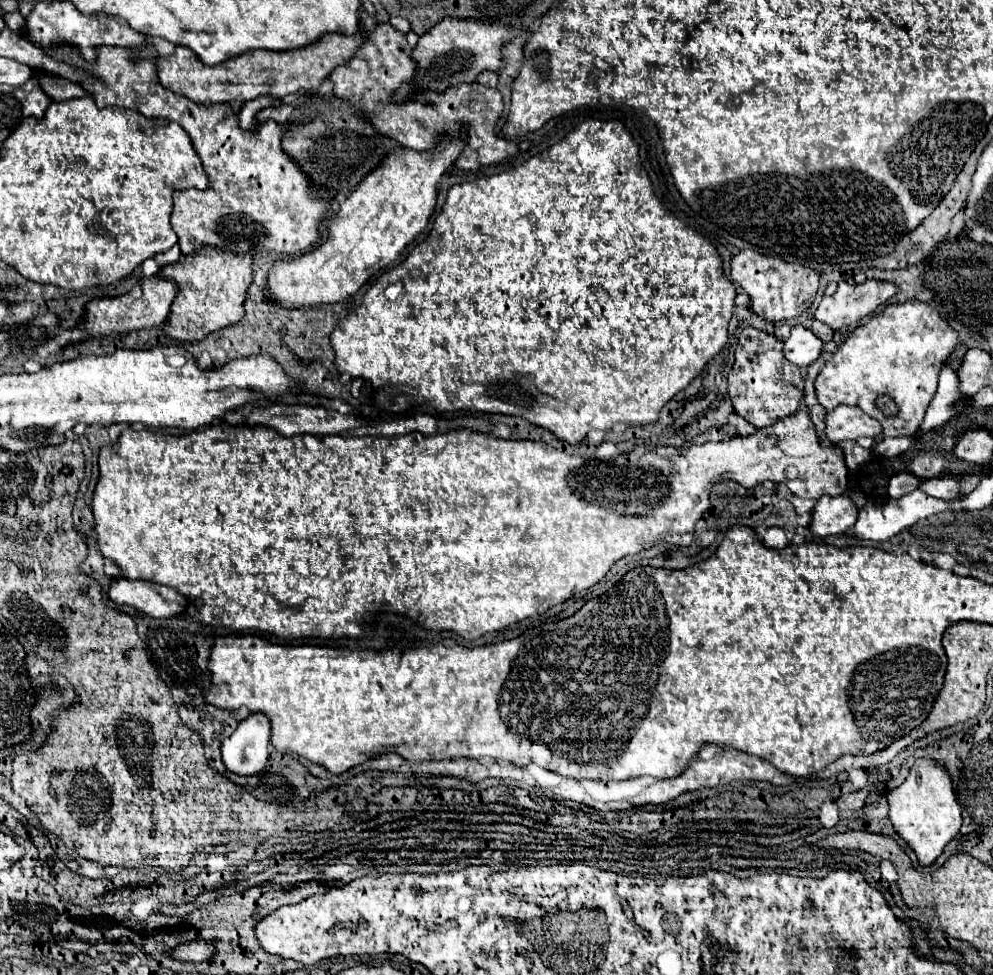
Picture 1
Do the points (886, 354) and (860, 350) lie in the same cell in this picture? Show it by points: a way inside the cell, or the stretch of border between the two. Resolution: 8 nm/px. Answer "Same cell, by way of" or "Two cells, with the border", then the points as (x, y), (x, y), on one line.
Same cell, by way of (873, 356)

